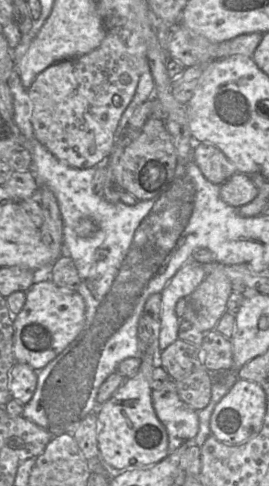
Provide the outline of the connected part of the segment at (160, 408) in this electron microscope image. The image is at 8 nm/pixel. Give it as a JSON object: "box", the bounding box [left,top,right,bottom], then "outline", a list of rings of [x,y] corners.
{"box":[152,380,198,454],"outline":[[[168,380],[161,388],[152,391],[152,404],[167,430],[168,454],[196,436],[198,412],[180,399],[174,380]]]}

